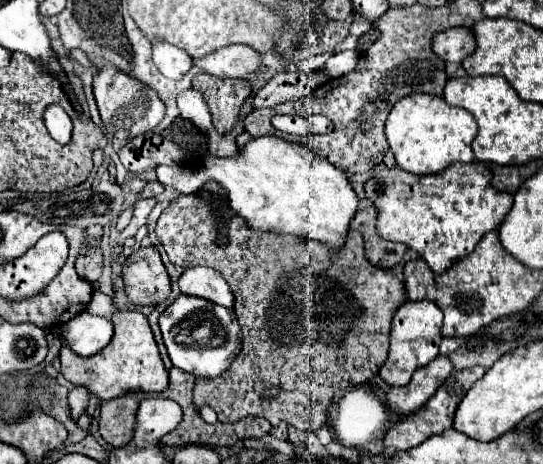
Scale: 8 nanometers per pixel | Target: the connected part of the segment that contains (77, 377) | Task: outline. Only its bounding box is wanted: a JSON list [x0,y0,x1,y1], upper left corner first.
[60,290,168,400]

